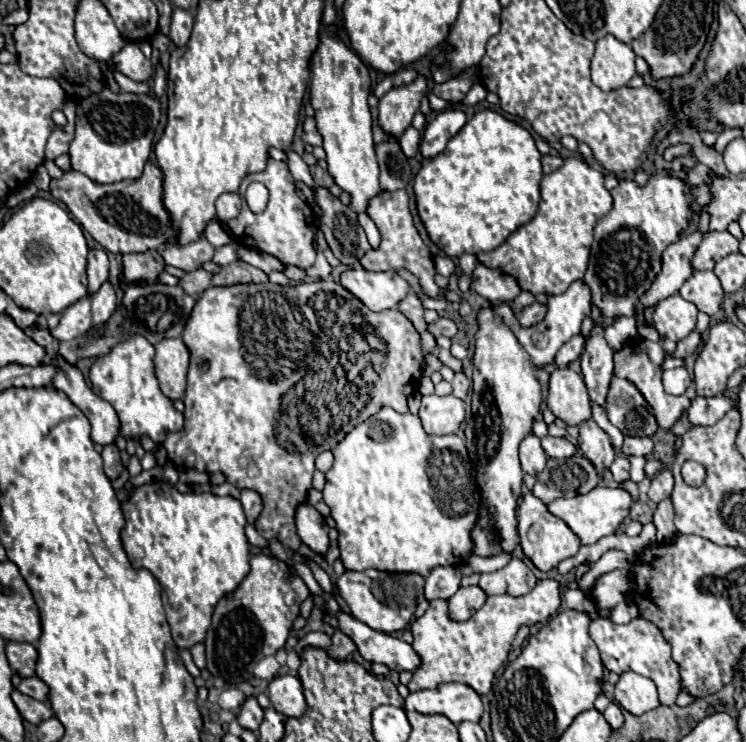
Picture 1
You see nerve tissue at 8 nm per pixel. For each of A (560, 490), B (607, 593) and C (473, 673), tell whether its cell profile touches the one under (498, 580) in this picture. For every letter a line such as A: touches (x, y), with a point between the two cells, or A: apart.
A: apart
B: apart
C: touches (514, 595)

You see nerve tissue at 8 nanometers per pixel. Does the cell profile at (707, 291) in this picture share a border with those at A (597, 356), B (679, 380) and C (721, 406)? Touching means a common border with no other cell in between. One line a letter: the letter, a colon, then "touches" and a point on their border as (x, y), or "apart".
A: apart
B: apart
C: apart

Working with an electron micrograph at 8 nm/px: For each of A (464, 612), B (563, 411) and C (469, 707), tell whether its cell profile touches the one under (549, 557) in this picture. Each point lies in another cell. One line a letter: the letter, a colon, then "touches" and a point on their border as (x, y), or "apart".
A: apart
B: apart
C: apart

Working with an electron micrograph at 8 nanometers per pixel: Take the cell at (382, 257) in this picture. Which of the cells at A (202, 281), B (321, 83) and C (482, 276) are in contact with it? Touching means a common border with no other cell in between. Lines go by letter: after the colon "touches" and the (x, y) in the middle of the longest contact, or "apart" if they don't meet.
A: apart
B: touches (370, 199)
C: apart

